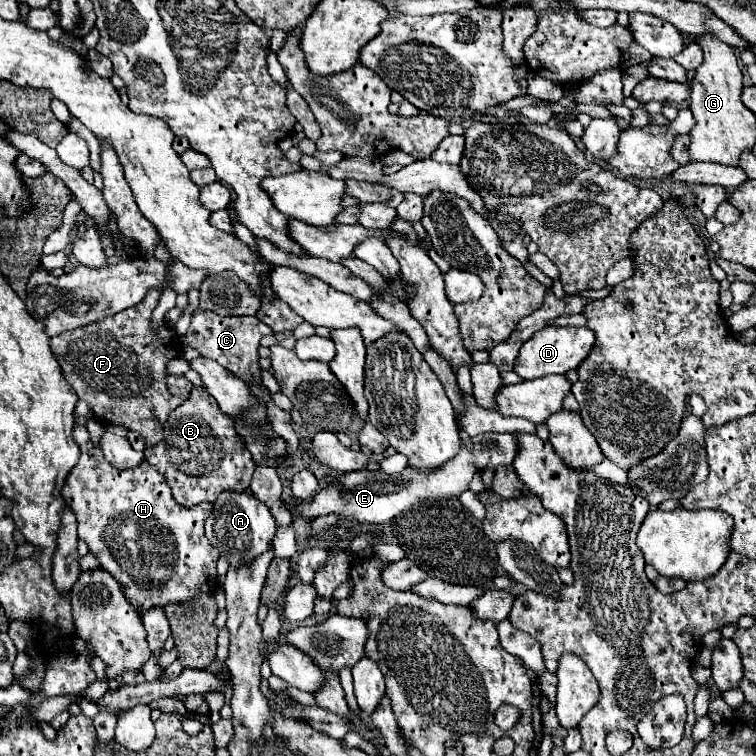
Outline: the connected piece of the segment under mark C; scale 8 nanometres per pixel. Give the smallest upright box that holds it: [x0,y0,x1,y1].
[183,312,273,384]

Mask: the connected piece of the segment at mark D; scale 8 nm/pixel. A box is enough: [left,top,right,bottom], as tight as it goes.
[515,326,595,380]

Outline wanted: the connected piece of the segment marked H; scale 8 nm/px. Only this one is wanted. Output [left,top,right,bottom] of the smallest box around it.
[63,448,219,612]

